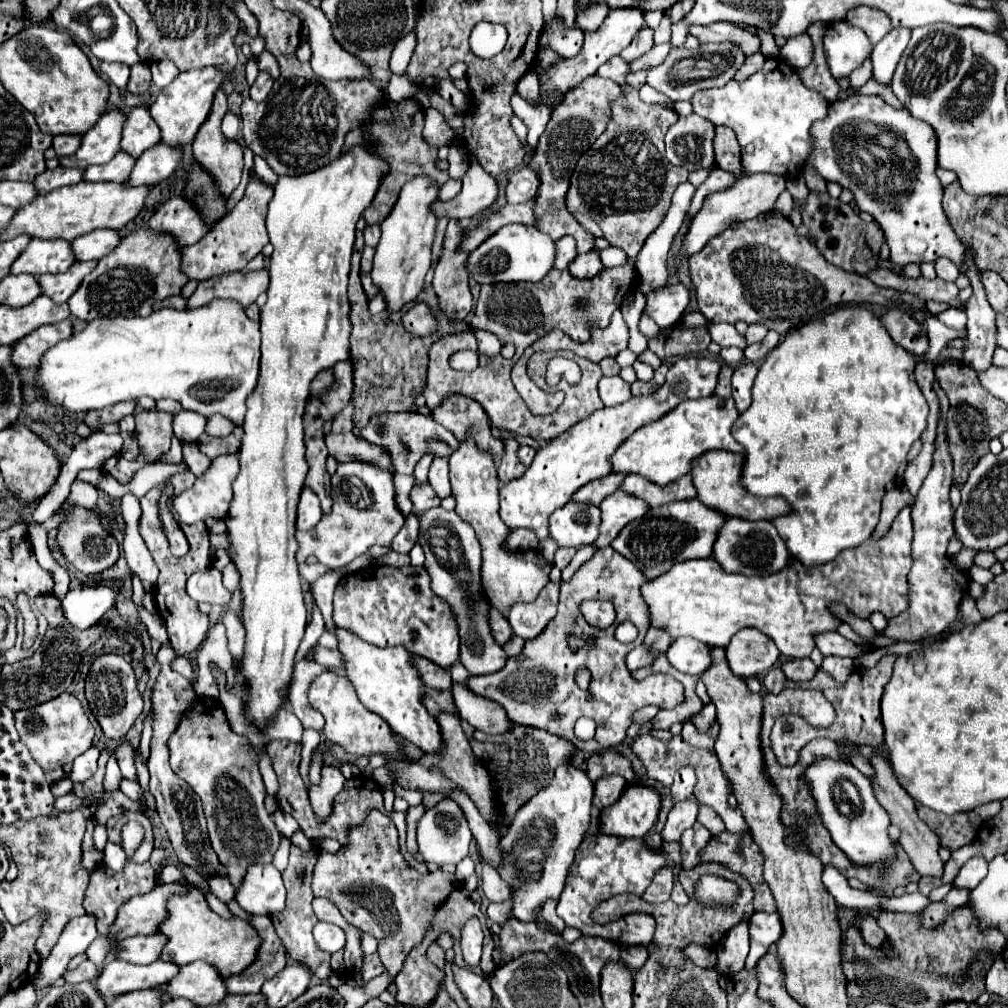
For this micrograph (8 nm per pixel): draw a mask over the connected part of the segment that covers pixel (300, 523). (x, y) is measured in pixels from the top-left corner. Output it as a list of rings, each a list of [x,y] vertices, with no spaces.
[[[303,489],[301,497],[299,497],[299,505],[297,505],[297,521],[295,527],[297,531],[307,531],[311,527],[315,527],[321,519],[321,507],[319,507],[319,499],[311,489]]]

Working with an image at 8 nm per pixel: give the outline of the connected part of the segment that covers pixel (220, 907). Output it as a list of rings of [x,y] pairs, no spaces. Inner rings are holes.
[[[203,891],[203,895],[205,895],[205,899],[207,899],[207,903],[209,903],[209,907],[215,911],[215,913],[219,913],[219,915],[233,915],[229,909],[227,909],[227,905],[225,903],[221,903],[211,891]]]

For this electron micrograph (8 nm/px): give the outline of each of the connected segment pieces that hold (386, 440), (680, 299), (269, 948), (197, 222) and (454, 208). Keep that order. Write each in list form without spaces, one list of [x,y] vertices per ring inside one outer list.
[[[417,411],[377,415],[375,419],[371,419],[371,425],[361,429],[361,435],[367,441],[383,447],[389,453],[391,463],[395,465],[395,471],[401,473],[401,475],[413,475],[413,469],[415,469],[415,465],[419,463],[419,459],[423,455],[449,457],[459,447],[457,437],[449,429],[441,427],[431,417],[425,417],[425,415],[417,413]]]
[[[681,283],[665,285],[661,289],[649,291],[645,299],[647,303],[643,313],[649,315],[661,329],[665,329],[681,319],[685,307],[689,305],[689,291]]]
[[[253,915],[251,925],[263,937],[263,945],[259,949],[257,961],[251,967],[247,967],[239,975],[233,975],[233,977],[225,979],[229,993],[241,993],[241,995],[259,993],[263,983],[269,981],[273,975],[277,975],[287,963],[285,947],[281,943],[279,935],[275,933],[275,927],[273,927],[271,919],[265,917],[265,915]]]
[[[183,195],[165,201],[151,217],[149,227],[155,231],[171,233],[181,247],[197,243],[211,229],[203,221],[197,205],[183,199]]]
[[[471,159],[471,167],[463,177],[461,193],[447,203],[437,201],[433,211],[437,213],[437,217],[477,217],[497,201],[497,191],[497,181]]]

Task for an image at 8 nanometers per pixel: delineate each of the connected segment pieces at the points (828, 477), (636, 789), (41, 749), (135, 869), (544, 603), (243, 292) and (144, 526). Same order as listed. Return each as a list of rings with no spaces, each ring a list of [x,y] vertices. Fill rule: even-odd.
[[[847,305],[833,313],[827,313],[825,317],[809,320],[787,334],[787,337],[765,357],[765,361],[759,367],[759,373],[755,377],[753,385],[753,403],[747,411],[739,415],[739,419],[733,425],[733,437],[737,443],[745,447],[745,465],[743,465],[743,479],[741,483],[751,491],[753,495],[763,497],[783,497],[793,507],[793,515],[785,515],[779,521],[773,521],[779,535],[785,539],[789,551],[793,557],[803,561],[803,565],[819,565],[827,563],[837,557],[843,549],[853,549],[859,543],[863,543],[875,529],[881,513],[881,499],[889,487],[903,485],[903,471],[907,467],[907,451],[909,447],[921,437],[923,429],[927,427],[927,415],[929,405],[915,381],[915,361],[913,355],[907,353],[903,347],[895,345],[891,335],[887,335],[883,323],[879,317],[875,317],[867,307],[863,305]]]
[[[627,785],[619,803],[601,813],[601,829],[615,837],[643,839],[659,819],[661,793],[651,785]]]
[[[61,693],[59,697],[47,703],[41,703],[25,711],[17,711],[15,725],[21,741],[27,745],[33,759],[55,781],[69,775],[75,755],[81,755],[83,751],[87,751],[93,745],[93,735],[95,735],[95,729],[89,723],[89,717],[85,715],[79,699],[71,693]]]
[[[132,858],[131,861],[133,863],[129,863],[129,861],[127,861],[127,865],[125,865],[125,871],[123,871],[123,873],[113,873],[113,871],[109,871],[107,867],[99,867],[99,869],[95,869],[95,871],[91,873],[91,881],[89,881],[89,887],[87,887],[87,891],[85,891],[83,907],[85,907],[85,911],[87,911],[89,915],[93,915],[93,917],[97,919],[97,931],[99,931],[99,935],[107,935],[107,933],[109,933],[109,929],[111,929],[111,925],[113,925],[115,917],[117,917],[117,911],[119,911],[119,907],[121,907],[123,903],[127,903],[133,895],[149,893],[149,891],[155,887],[155,871],[151,869],[151,865],[149,865],[149,863],[135,865]]]
[[[549,582],[541,591],[541,595],[537,597],[537,601],[529,603],[527,609],[521,609],[521,605],[515,605],[508,616],[509,625],[513,627],[513,633],[523,637],[523,639],[537,637],[557,613],[559,591],[560,586],[558,584]]]
[[[257,269],[257,271],[233,271],[227,275],[211,277],[207,281],[201,281],[195,293],[189,297],[189,309],[201,307],[209,303],[215,297],[231,297],[243,303],[245,307],[255,303],[255,299],[265,293],[269,287],[269,271]]]
[[[163,485],[151,489],[143,499],[141,499],[141,521],[139,521],[139,533],[147,545],[147,549],[151,551],[151,557],[155,561],[155,565],[159,567],[159,579],[157,579],[157,589],[155,589],[155,603],[159,609],[159,615],[165,619],[167,625],[167,633],[169,633],[169,641],[173,645],[173,649],[179,655],[191,655],[193,651],[197,651],[203,645],[203,639],[207,635],[209,629],[209,617],[203,615],[199,611],[197,603],[187,595],[185,591],[185,581],[195,573],[195,571],[203,571],[210,567],[210,552],[209,552],[209,531],[205,527],[205,523],[195,523],[191,527],[181,525],[185,537],[191,545],[187,555],[183,559],[177,559],[173,555],[169,555],[169,545],[165,535],[161,533],[161,523],[157,517],[157,501],[161,497],[161,489]],[[199,555],[199,559],[197,559]]]

